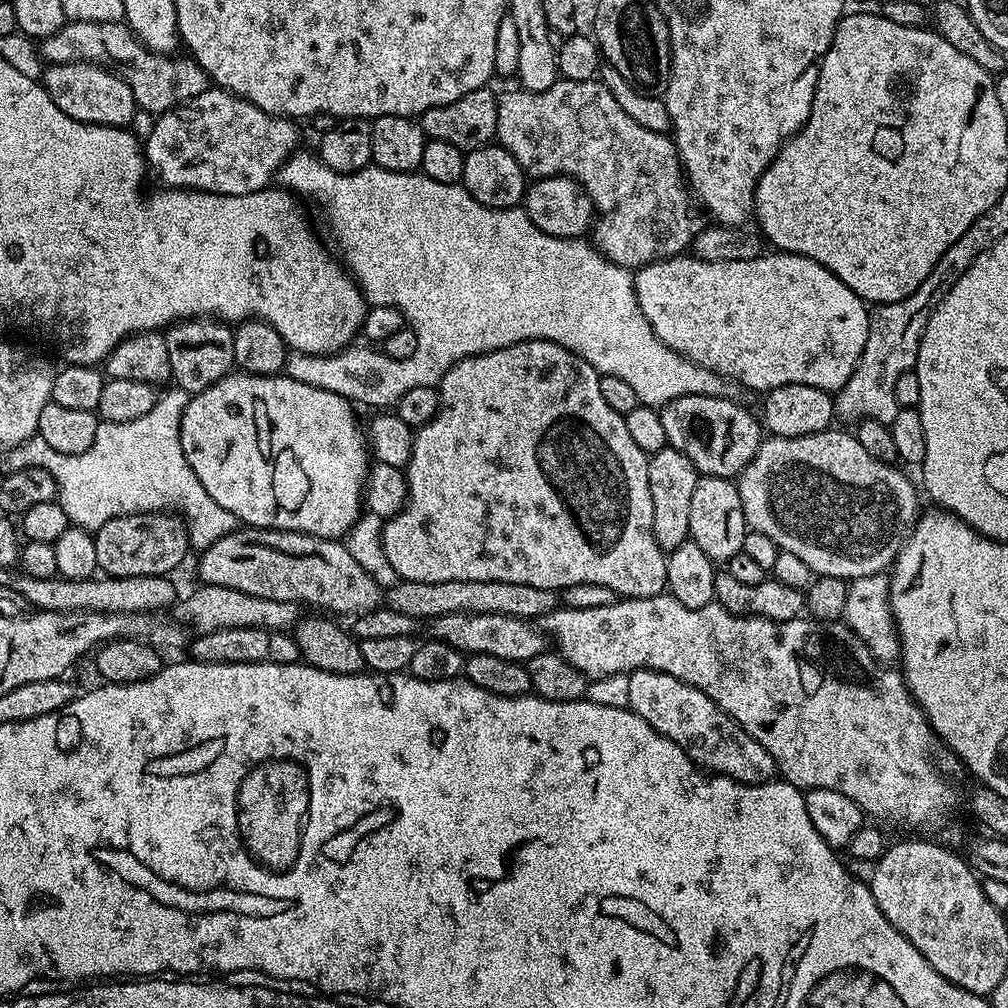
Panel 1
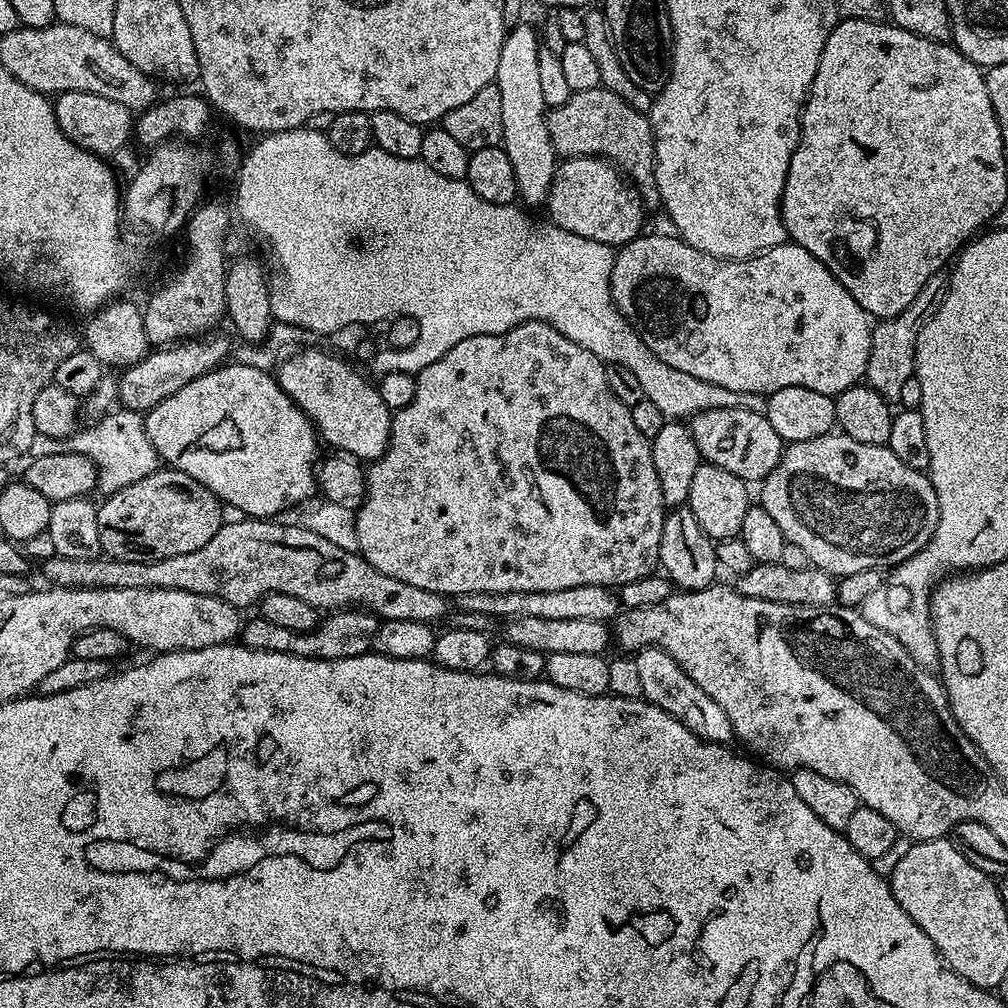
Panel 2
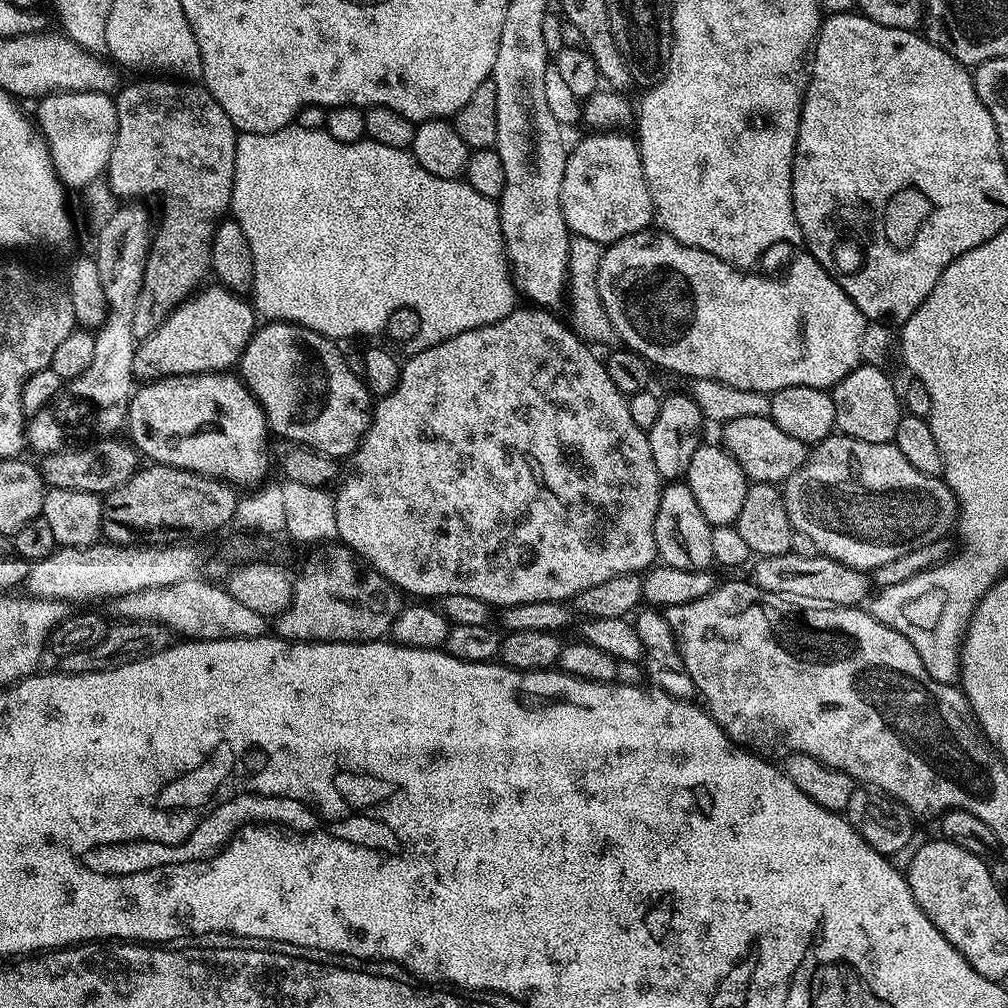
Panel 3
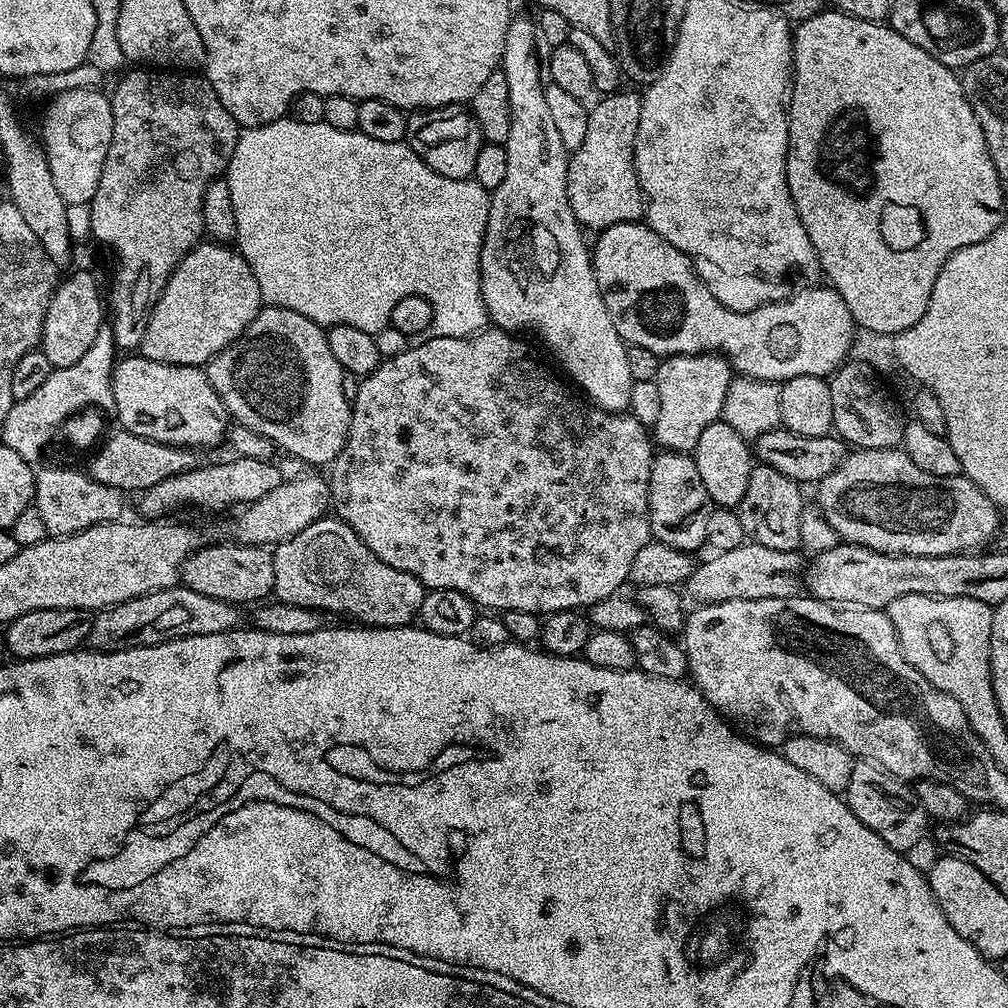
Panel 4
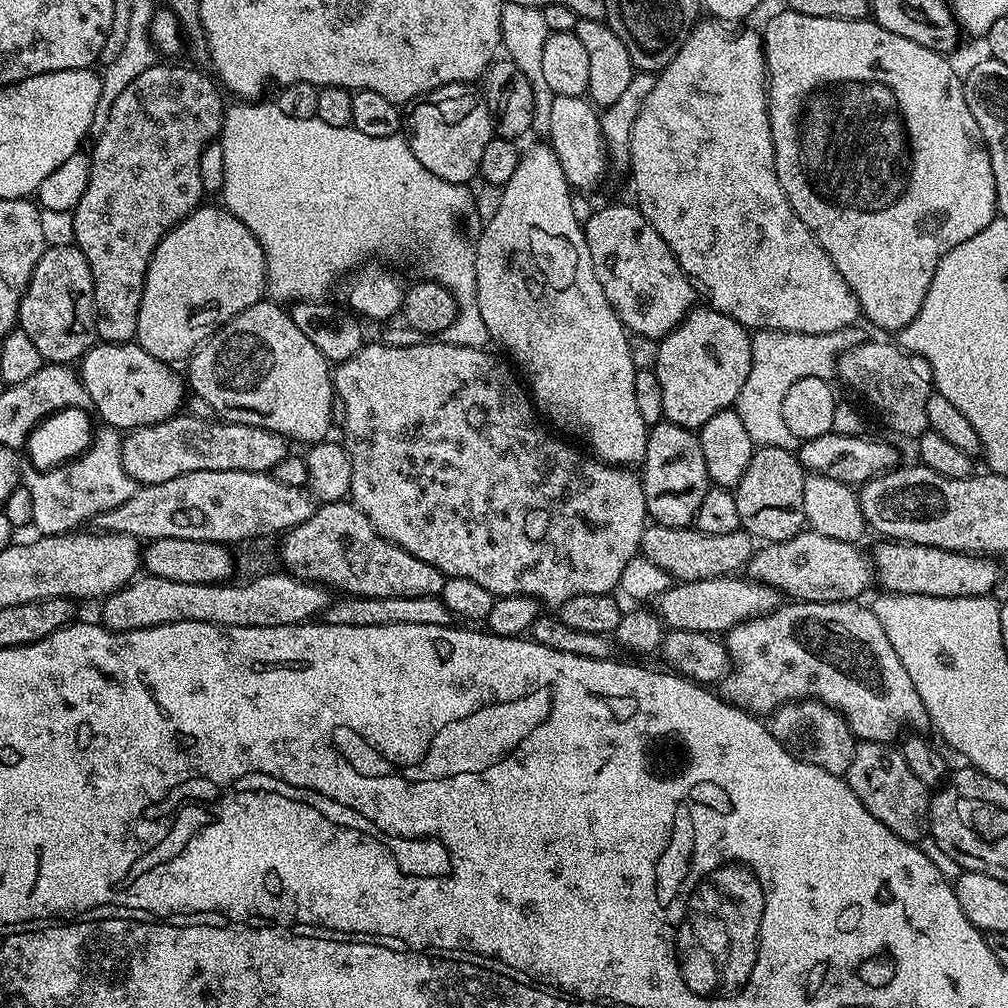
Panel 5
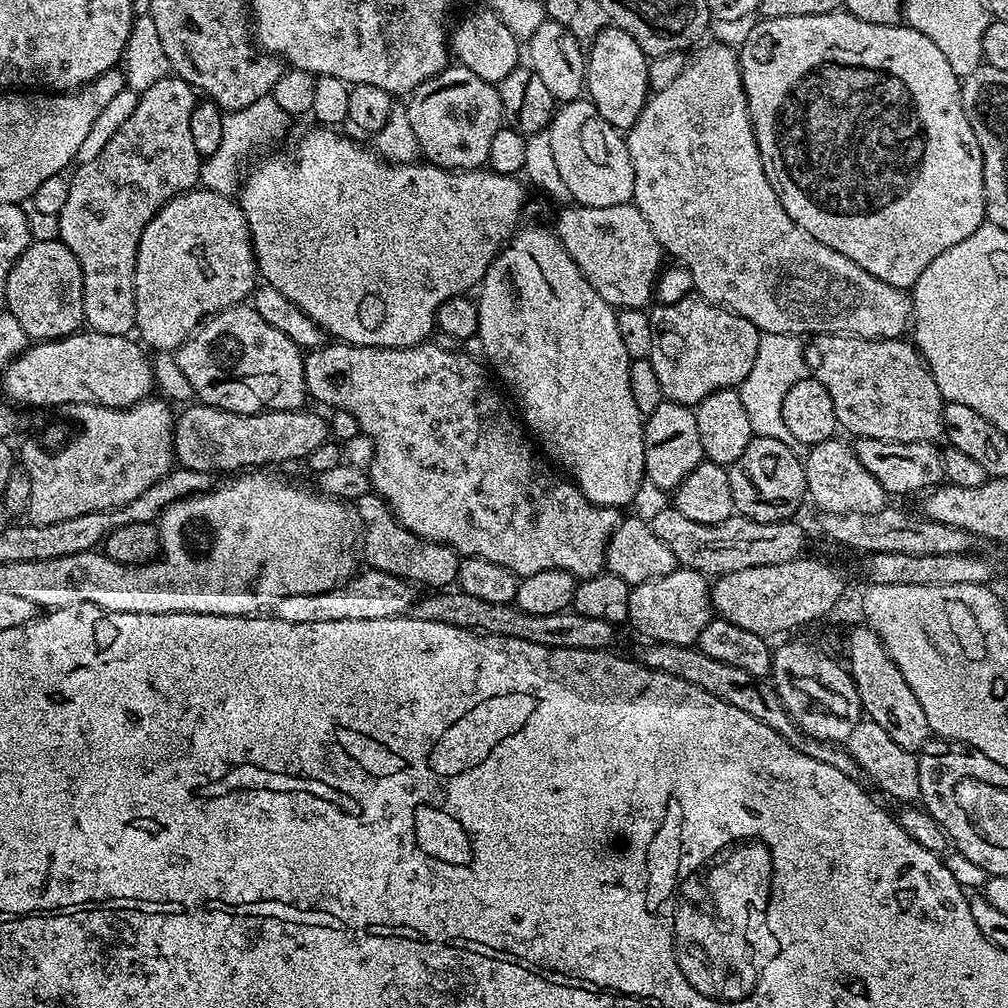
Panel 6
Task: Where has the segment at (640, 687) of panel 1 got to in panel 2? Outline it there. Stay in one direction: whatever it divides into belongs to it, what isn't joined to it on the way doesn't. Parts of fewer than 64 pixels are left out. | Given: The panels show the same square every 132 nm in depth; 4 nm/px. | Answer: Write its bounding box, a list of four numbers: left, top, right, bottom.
[634,648,733,746]

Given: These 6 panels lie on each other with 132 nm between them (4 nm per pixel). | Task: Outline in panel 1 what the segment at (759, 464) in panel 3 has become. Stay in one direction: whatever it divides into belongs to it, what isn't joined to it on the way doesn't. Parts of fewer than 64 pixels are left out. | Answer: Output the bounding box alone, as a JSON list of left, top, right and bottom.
[659,396,762,477]

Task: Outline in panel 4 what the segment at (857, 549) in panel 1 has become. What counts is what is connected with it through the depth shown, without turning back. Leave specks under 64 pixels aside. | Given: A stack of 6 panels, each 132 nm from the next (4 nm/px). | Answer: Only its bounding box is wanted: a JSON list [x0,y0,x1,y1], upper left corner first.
[815,448,1002,556]

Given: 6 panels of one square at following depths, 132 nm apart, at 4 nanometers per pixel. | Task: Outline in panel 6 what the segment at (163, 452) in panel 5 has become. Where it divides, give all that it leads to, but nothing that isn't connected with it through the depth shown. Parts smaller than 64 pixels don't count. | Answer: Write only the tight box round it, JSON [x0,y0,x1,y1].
[172,402,330,474]

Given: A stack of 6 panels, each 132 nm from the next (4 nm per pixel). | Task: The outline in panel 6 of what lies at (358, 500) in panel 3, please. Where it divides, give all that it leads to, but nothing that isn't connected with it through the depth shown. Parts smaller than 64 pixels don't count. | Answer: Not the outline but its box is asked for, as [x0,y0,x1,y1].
[304,342,622,581]

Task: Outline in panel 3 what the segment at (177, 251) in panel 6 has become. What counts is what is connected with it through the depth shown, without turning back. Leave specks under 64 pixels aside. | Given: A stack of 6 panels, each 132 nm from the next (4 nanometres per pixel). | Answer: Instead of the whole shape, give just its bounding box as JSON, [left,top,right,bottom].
[132,286,258,381]

